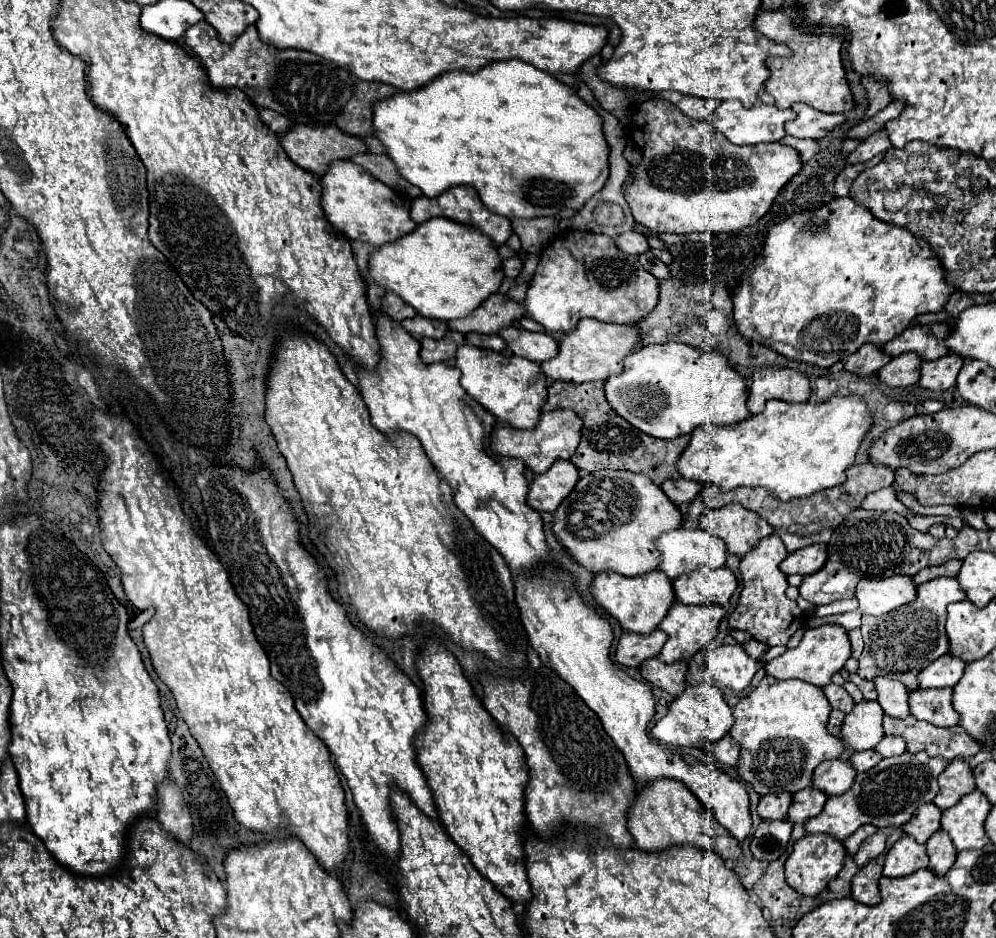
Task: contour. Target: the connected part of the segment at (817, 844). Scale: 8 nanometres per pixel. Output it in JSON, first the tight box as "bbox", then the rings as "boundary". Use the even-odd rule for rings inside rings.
{"bbox":[784,834,846,896],"boundary":[[[816,834],[816,836],[804,836],[794,844],[792,854],[788,856],[784,864],[786,882],[790,888],[794,888],[802,896],[818,896],[822,890],[826,890],[828,882],[838,876],[838,872],[844,866],[846,860],[846,848],[840,840],[828,836],[828,834]]]}

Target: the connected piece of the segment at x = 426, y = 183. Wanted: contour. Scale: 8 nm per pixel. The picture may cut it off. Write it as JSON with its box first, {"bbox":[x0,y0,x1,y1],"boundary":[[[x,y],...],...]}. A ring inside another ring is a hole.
{"bbox":[374,60,608,218],"boundary":[[[506,60],[506,62],[496,62],[496,64],[488,64],[484,66],[480,72],[476,74],[468,74],[468,72],[448,72],[444,76],[438,76],[438,80],[432,80],[428,86],[418,88],[414,92],[400,92],[394,94],[382,102],[378,102],[378,106],[374,106],[374,130],[376,130],[376,138],[382,140],[382,144],[388,148],[390,158],[396,162],[400,174],[414,186],[418,186],[424,196],[438,196],[442,192],[446,192],[452,186],[458,184],[466,184],[466,186],[474,186],[480,192],[482,202],[500,216],[506,218],[540,218],[540,216],[558,216],[558,212],[562,208],[570,208],[570,210],[580,210],[586,200],[590,200],[596,192],[600,192],[608,180],[608,142],[604,138],[602,132],[602,116],[586,102],[582,100],[570,86],[558,82],[554,76],[534,68],[532,64],[524,62],[524,60]]]}

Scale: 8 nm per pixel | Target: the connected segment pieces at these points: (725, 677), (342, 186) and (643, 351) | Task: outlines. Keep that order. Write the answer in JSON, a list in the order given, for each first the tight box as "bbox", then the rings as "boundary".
[{"bbox":[704,644,758,690],"boundary":[[[740,644],[736,646],[718,646],[708,650],[704,656],[706,670],[730,690],[744,690],[750,686],[758,662],[744,652]]]},{"bbox":[322,160,416,246],"boundary":[[[350,160],[334,162],[322,176],[322,208],[328,222],[344,236],[372,246],[390,244],[416,228],[416,222],[410,218],[410,202]]]},{"bbox":[604,342,750,440],"boundary":[[[678,342],[652,344],[652,346],[640,348],[640,350],[632,352],[630,356],[626,356],[624,370],[606,380],[604,392],[606,392],[608,404],[614,408],[614,412],[618,416],[626,418],[638,430],[642,430],[654,438],[662,438],[662,440],[690,434],[694,428],[698,428],[706,422],[718,424],[718,426],[732,426],[750,416],[750,412],[746,408],[748,386],[746,386],[744,378],[728,366],[728,360],[720,352],[698,350],[688,344],[678,344]]]}]

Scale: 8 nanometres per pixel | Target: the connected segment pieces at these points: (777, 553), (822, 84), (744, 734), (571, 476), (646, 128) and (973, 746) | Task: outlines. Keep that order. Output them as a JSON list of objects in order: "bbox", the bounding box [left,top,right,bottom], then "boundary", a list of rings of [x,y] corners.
[{"bbox":[728,534,804,646],"boundary":[[[770,534],[762,538],[762,542],[750,550],[742,562],[740,562],[740,572],[744,580],[744,590],[740,594],[736,610],[730,614],[728,624],[734,630],[746,630],[752,634],[754,640],[764,642],[766,646],[780,646],[790,640],[790,636],[802,626],[804,614],[796,606],[796,602],[786,598],[786,574],[780,572],[780,562],[788,556],[782,540],[776,534]]]},{"bbox":[754,12,854,112],"boundary":[[[760,12],[754,20],[758,32],[766,32],[766,36],[774,42],[782,42],[792,50],[792,58],[770,58],[768,68],[772,72],[770,80],[766,82],[766,92],[776,98],[778,108],[790,108],[794,102],[804,102],[820,112],[848,112],[854,108],[854,96],[846,80],[846,70],[842,66],[842,42],[844,36],[840,34],[824,34],[824,32],[804,32],[800,26],[792,22],[786,12]]]},{"bbox":[730,676,844,796],"boundary":[[[764,676],[754,692],[742,698],[732,710],[734,726],[730,736],[742,746],[738,762],[740,778],[762,796],[772,792],[794,794],[808,788],[814,768],[824,760],[840,758],[844,752],[844,744],[826,730],[830,710],[822,688],[802,680],[784,682]]]},{"bbox":[528,460,580,512],"boundary":[[[558,460],[548,472],[534,478],[528,492],[528,506],[536,512],[554,512],[580,480],[578,468],[570,460]]]},{"bbox":[626,98,802,234],"boundary":[[[656,98],[656,100],[648,100],[648,102],[641,103],[637,114],[634,116],[633,123],[635,123],[636,127],[642,128],[642,140],[636,140],[636,142],[642,146],[644,158],[642,158],[642,162],[634,170],[634,184],[626,192],[626,200],[628,200],[628,206],[632,210],[634,220],[640,222],[640,224],[644,224],[652,232],[676,232],[676,234],[710,232],[710,234],[720,234],[720,232],[736,232],[736,230],[742,230],[746,226],[752,226],[752,224],[756,224],[772,208],[772,204],[776,200],[776,194],[784,188],[784,184],[788,184],[802,170],[802,160],[800,160],[798,150],[796,148],[790,148],[790,146],[784,146],[780,142],[776,142],[776,144],[758,144],[758,146],[734,146],[734,144],[730,144],[720,134],[720,148],[718,148],[718,142],[716,142],[716,132],[718,130],[714,130],[714,126],[712,126],[710,120],[694,120],[694,118],[688,118],[686,114],[682,114],[668,100]]]},{"bbox":[884,716,980,762],"boundary":[[[886,716],[884,732],[892,736],[902,736],[906,740],[906,750],[912,754],[924,750],[930,756],[940,756],[948,762],[980,752],[980,744],[962,726],[938,728],[916,720],[914,716],[906,720]]]}]

